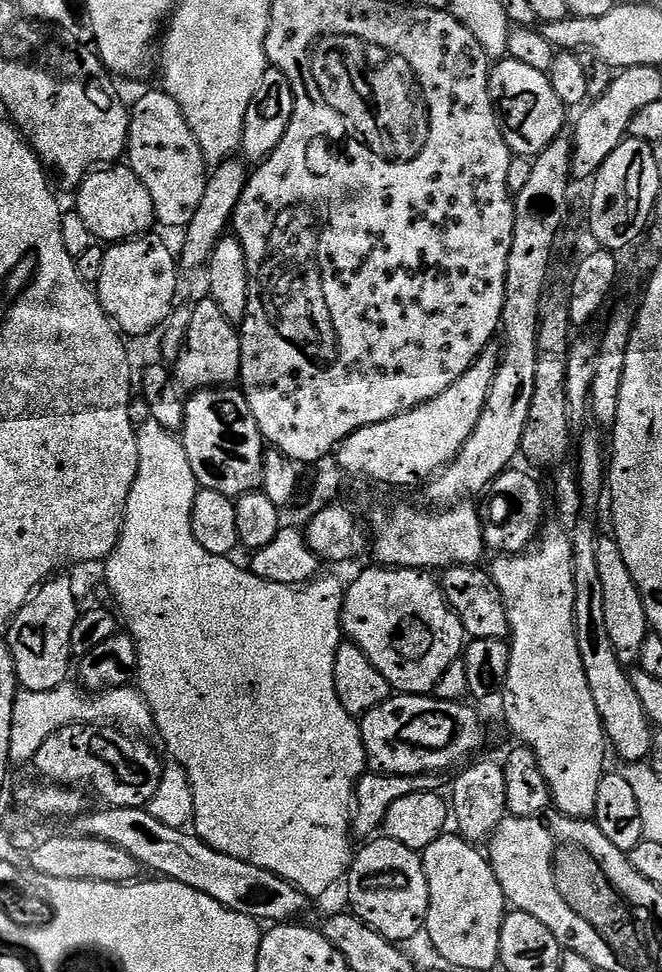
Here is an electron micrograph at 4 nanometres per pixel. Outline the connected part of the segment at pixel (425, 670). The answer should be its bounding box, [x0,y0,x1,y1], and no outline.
[342,566,466,696]

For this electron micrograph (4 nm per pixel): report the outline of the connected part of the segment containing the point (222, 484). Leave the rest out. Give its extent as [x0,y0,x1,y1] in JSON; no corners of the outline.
[182,387,266,498]

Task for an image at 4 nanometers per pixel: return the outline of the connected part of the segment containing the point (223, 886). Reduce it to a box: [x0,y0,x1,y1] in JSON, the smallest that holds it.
[71,807,309,925]

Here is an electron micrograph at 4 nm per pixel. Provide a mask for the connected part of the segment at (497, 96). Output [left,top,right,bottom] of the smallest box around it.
[488,58,568,158]

